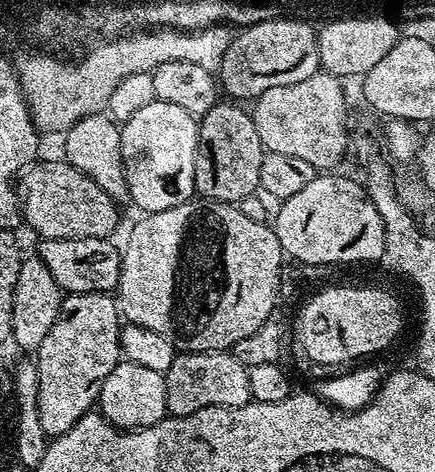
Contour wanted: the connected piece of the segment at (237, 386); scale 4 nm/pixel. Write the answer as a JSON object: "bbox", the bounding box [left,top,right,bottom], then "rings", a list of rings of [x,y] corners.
{"bbox":[164,351,253,417],"rings":[[[232,351],[224,352],[183,352],[174,355],[171,366],[164,373],[167,386],[167,413],[170,417],[190,416],[204,408],[242,408],[253,400],[249,369],[233,356]]]}

